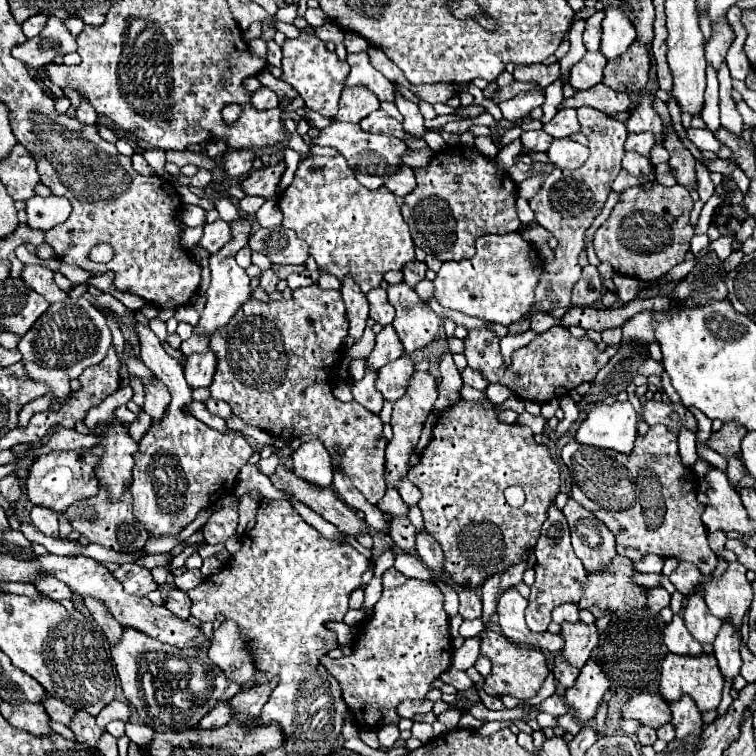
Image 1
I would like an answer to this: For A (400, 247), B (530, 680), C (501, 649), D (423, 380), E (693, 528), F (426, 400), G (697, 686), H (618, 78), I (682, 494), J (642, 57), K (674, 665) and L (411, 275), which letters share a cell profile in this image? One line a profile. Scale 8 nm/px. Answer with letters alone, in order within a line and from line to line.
A
B C
D F
E I
G K
H J
L

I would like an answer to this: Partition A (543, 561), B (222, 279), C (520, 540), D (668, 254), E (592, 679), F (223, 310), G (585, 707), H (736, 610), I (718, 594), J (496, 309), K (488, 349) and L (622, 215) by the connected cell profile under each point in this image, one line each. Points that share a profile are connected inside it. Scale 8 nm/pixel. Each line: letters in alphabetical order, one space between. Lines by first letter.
A
B F
C
D L
E G
H I
J
K

